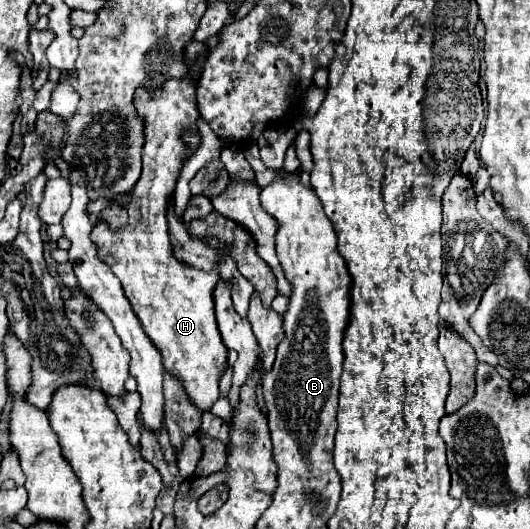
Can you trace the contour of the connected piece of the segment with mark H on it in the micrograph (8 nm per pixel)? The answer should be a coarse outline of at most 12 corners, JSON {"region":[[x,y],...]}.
{"region":[[192,78],[136,92],[142,176],[98,222],[144,332],[206,412],[228,370],[216,270],[180,264],[166,208],[196,128]]}

